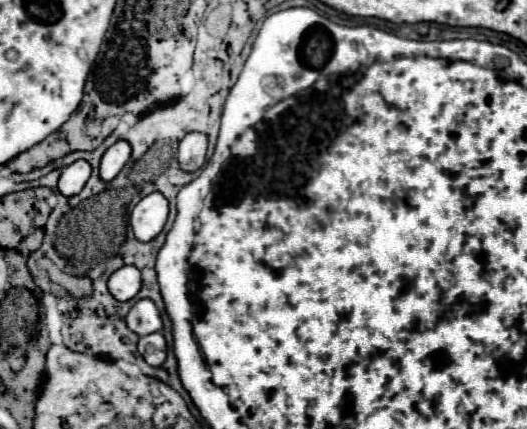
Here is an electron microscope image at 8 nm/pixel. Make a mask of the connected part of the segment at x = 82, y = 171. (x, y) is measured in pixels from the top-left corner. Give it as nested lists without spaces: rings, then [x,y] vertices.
[[[76,160],[74,164],[64,166],[60,182],[58,182],[60,194],[64,194],[64,196],[78,194],[84,188],[84,184],[88,182],[90,172],[92,172],[92,168],[90,168],[90,164],[86,160]]]

